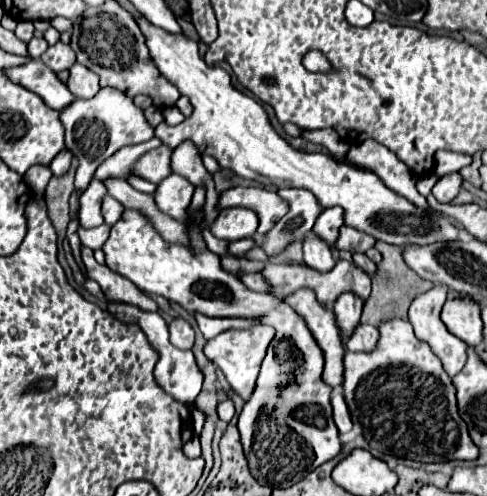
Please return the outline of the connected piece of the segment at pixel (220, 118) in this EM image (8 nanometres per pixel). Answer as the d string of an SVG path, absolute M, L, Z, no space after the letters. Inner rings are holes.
M141 18L137 22L141 26L141 32L147 38L147 46L149 46L149 54L153 58L153 62L157 64L157 68L161 70L161 74L179 88L181 94L185 94L191 104L193 104L193 114L191 118L183 120L177 126L167 126L167 124L159 124L155 128L157 138L163 140L165 146L169 148L177 148L185 138L193 140L199 148L201 154L211 154L221 168L231 170L233 174L247 178L247 180L255 180L261 182L265 186L275 186L275 188L305 188L309 192L315 194L317 202L323 208L331 208L331 206L341 206L343 208L343 220L347 226L367 232L377 240L389 242L389 244L397 244L397 246L405 246L405 244L431 244L437 240L455 240L457 238L457 228L453 226L453 222L449 218L445 218L443 214L433 214L427 210L419 210L417 206L413 206L411 202L407 202L405 198L401 198L399 194L395 194L393 190L389 190L375 174L351 168L347 164L337 162L335 158L331 158L329 154L309 154L309 152L301 152L295 150L293 146L289 146L287 140L283 140L275 128L269 122L267 112L263 110L263 106L259 102L255 102L253 98L245 96L243 92L235 90L231 84L231 78L225 70L221 68L209 68L203 58L199 56L199 48L197 42L189 40L187 36L179 34L167 34L165 30L149 24L145 18Z

